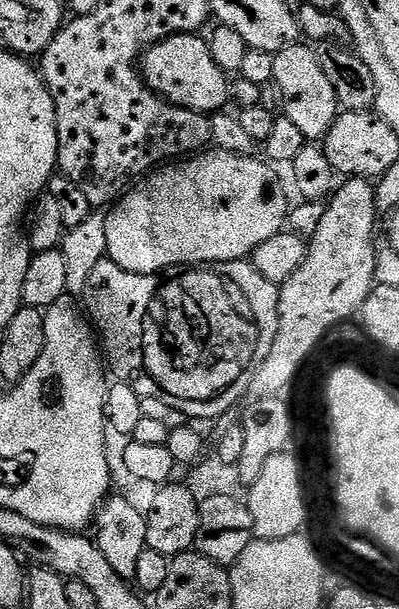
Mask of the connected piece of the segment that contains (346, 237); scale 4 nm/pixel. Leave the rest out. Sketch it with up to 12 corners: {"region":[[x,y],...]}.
{"region":[[375,185],[326,202],[249,381],[275,399],[375,285]]}

